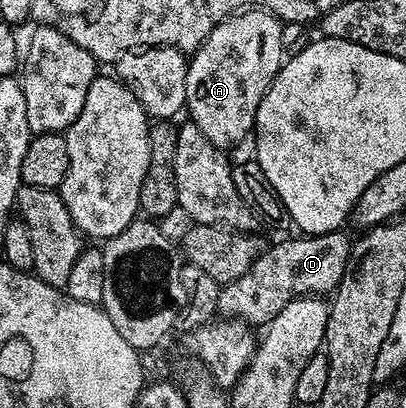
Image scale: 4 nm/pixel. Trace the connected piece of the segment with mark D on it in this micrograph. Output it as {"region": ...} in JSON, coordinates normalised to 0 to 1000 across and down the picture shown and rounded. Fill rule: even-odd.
{"region":[[[847,564],[796,571],[793,576],[756,576],[732,586],[702,586],[695,596],[665,603],[623,642],[618,659],[599,669],[579,689],[552,696],[539,718],[537,765],[557,782],[594,782],[616,797],[658,797],[680,777],[702,748],[751,725],[798,725],[830,711],[835,689],[850,667],[850,645],[860,635],[865,586],[850,578]]]}

